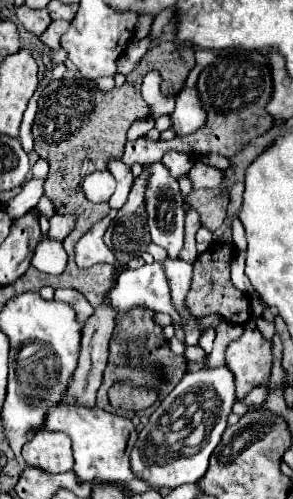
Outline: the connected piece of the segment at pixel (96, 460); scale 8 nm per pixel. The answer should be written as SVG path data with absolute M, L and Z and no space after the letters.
M61 402L53 406L43 422L43 430L57 430L69 434L75 450L75 474L79 480L101 480L101 482L129 482L137 480L131 474L131 446L137 442L137 430L129 418L111 414L99 406L75 406Z

